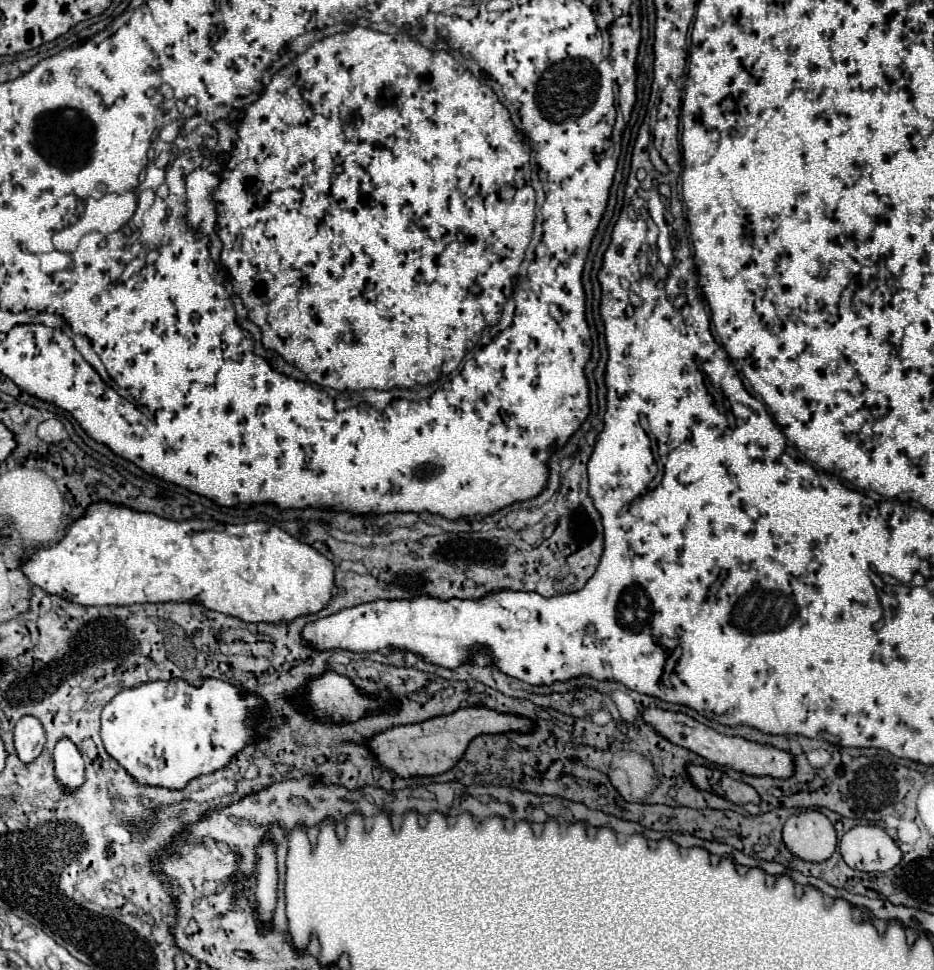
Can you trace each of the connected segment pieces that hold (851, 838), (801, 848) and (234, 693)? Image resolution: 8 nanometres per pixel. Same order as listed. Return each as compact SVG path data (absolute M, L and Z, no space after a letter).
M854 826L838 848L844 862L858 872L886 872L902 858L898 844L880 826Z
M816 810L790 816L784 824L782 840L794 856L806 862L826 862L836 850L836 830Z
M170 678L170 680L154 680L154 682L142 682L142 684L136 684L136 686L130 686L130 688L124 688L120 690L102 710L102 740L104 740L104 748L106 752L116 758L126 770L128 774L140 782L140 784L148 784L148 786L164 786L164 788L184 788L192 778L196 776L202 776L202 774L212 774L220 768L224 768L230 758L234 758L246 744L254 744L262 738L262 732L260 728L256 728L256 724L260 722L260 714L262 710L266 708L266 700L262 700L260 696L254 696L254 692L246 692L244 688L238 688L230 682L224 682L224 680L216 680L216 678L206 678L202 680L200 686L192 686L190 682L182 680L182 678Z

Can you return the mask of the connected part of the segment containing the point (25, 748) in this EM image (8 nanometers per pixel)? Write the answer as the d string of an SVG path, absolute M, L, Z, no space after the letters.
M22 716L14 728L14 744L22 762L32 762L44 748L46 734L38 718Z

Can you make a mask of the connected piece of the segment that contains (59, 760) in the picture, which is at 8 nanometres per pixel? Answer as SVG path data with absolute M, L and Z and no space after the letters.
M62 738L54 748L56 778L64 784L66 790L74 790L84 782L84 760L76 744L68 738Z

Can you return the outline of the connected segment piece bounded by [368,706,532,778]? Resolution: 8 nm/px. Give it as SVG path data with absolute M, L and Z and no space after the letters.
M480 706L480 708L462 708L454 714L430 718L430 720L424 720L418 724L390 728L390 730L374 736L368 744L374 750L374 754L378 756L380 764L402 778L438 776L438 774L450 770L462 758L462 754L472 738L476 738L480 734L500 734L500 732L508 732L508 730L526 732L530 728L532 728L532 722L526 718L500 714L490 708Z

